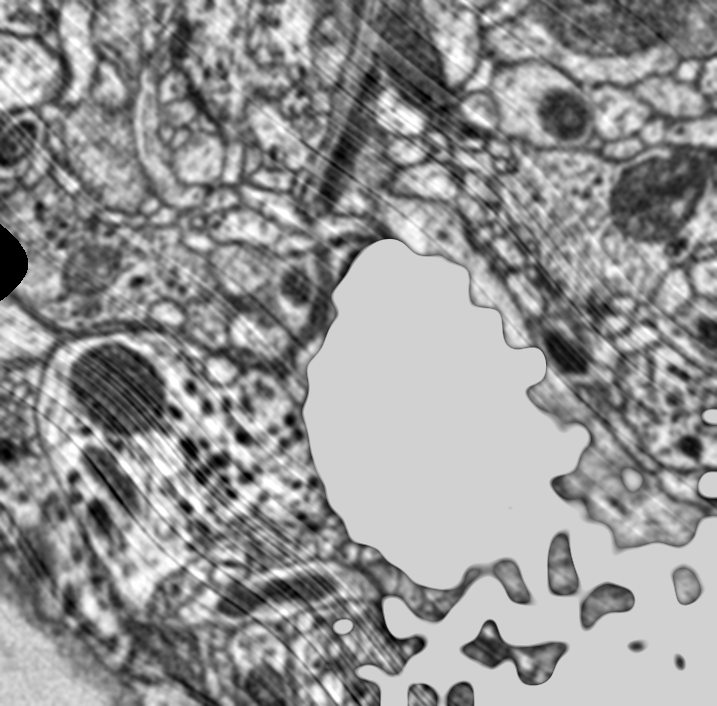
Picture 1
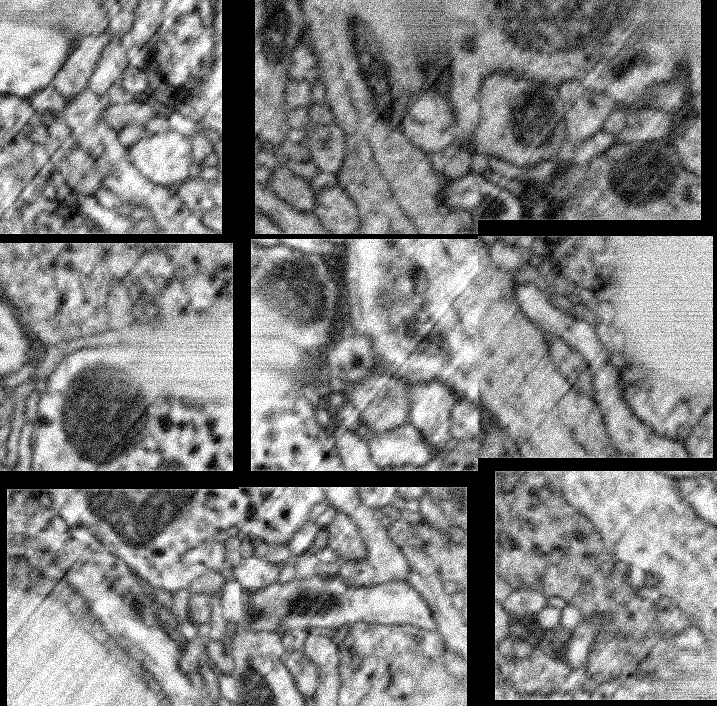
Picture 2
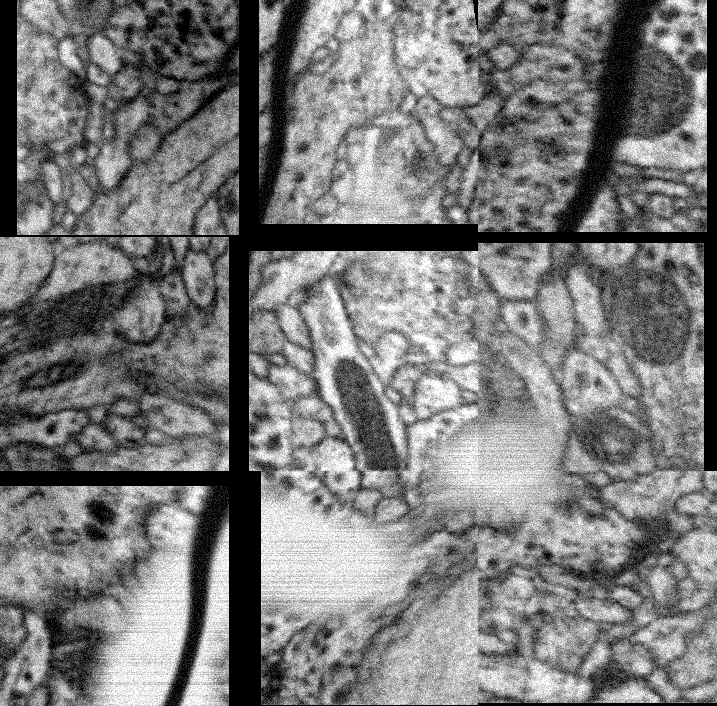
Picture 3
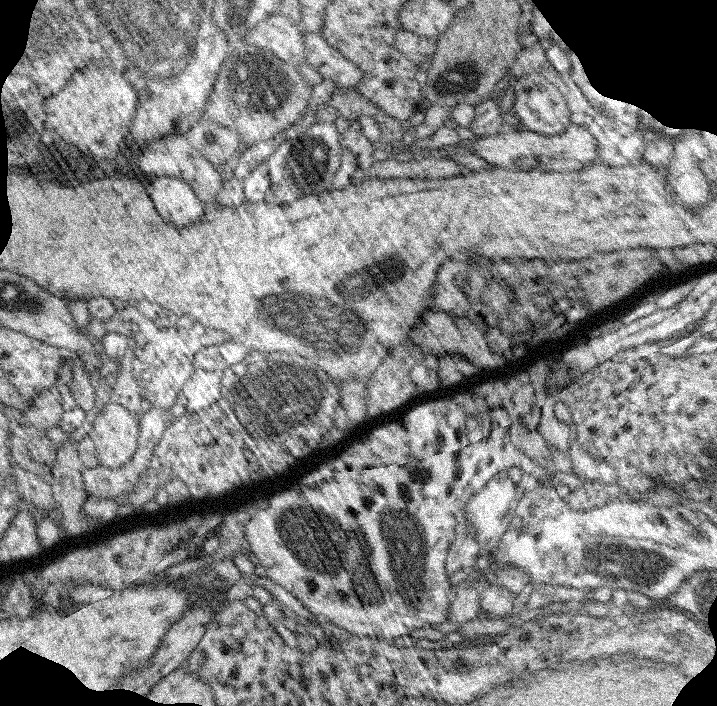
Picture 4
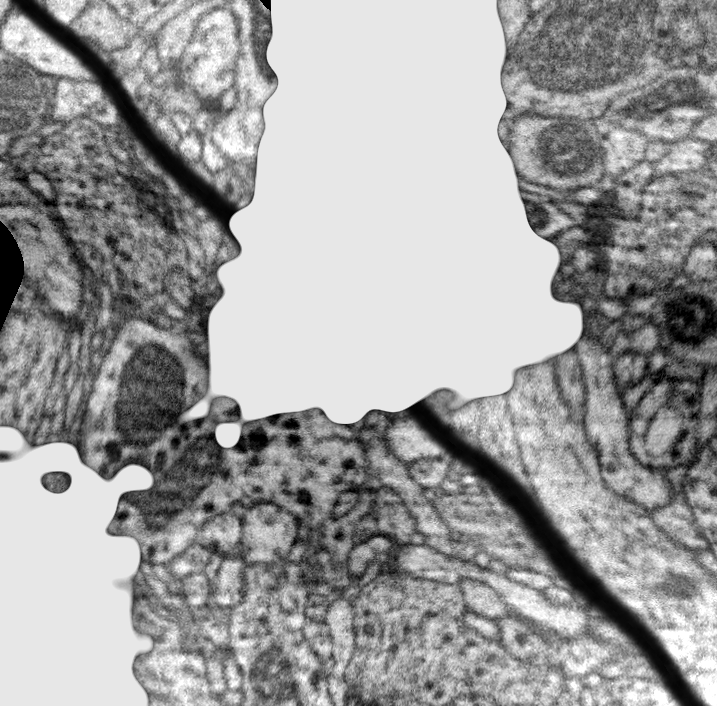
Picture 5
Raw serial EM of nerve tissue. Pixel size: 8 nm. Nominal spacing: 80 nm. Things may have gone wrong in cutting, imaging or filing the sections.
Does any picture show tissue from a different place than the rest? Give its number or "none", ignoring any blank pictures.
none

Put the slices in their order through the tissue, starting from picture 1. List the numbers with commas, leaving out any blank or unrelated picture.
1, 3, 2, 5, 4

